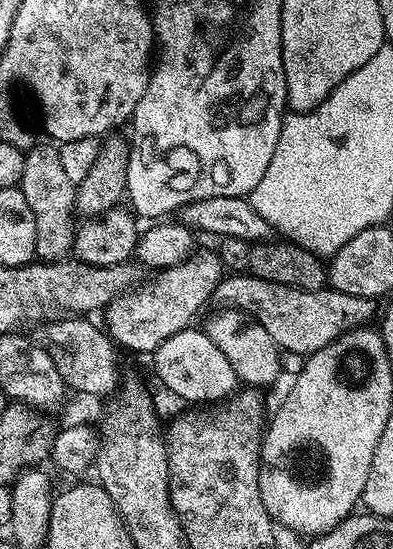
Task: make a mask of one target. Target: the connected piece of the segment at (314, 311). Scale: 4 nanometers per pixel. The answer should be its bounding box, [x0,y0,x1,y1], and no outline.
[213,274,376,357]

